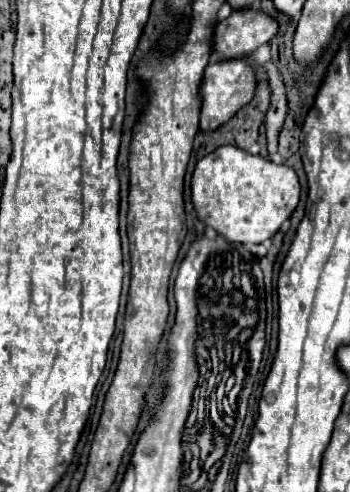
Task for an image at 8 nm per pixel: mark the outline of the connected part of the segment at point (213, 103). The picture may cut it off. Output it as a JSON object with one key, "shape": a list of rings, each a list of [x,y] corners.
{"shape":[[[247,58],[241,60],[221,60],[213,62],[205,70],[205,78],[201,84],[201,130],[215,130],[219,124],[227,122],[237,110],[253,100],[257,86],[257,76],[253,68],[247,64]]]}

